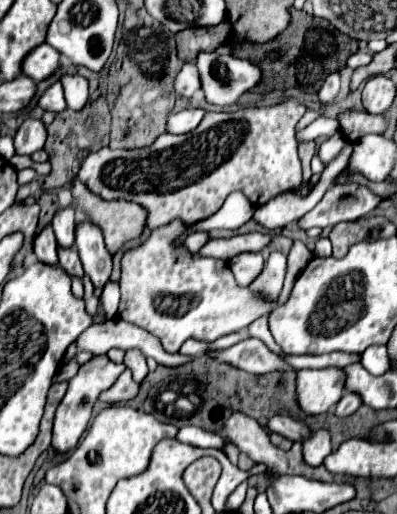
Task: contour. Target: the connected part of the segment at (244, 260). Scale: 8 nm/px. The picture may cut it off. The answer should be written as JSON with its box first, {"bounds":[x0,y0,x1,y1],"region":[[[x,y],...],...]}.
{"bounds":[228,252,264,286],"region":[[[242,252],[236,254],[232,260],[228,260],[228,266],[240,286],[248,286],[252,278],[256,278],[258,270],[264,266],[264,258],[260,252]]]}

